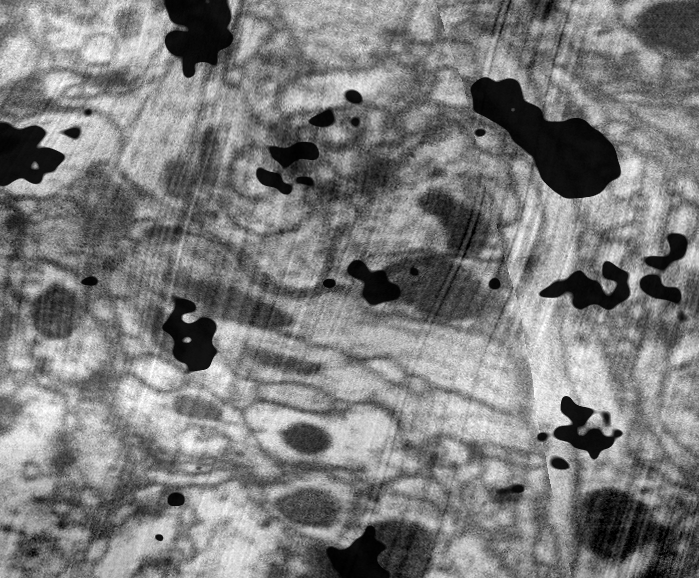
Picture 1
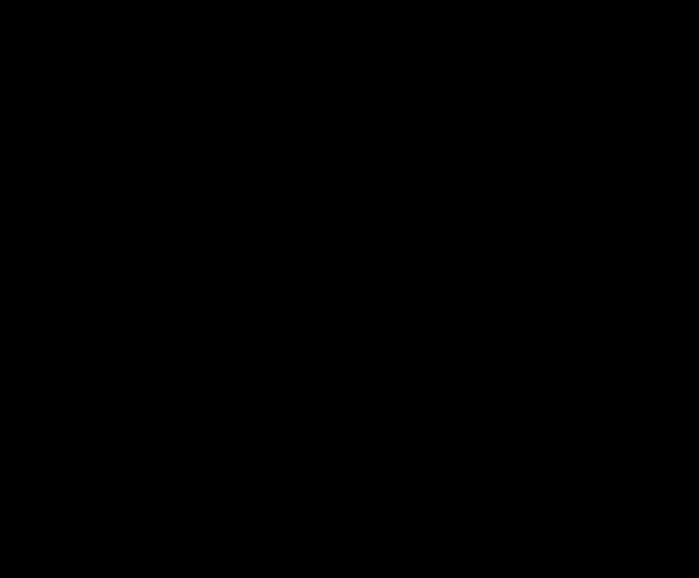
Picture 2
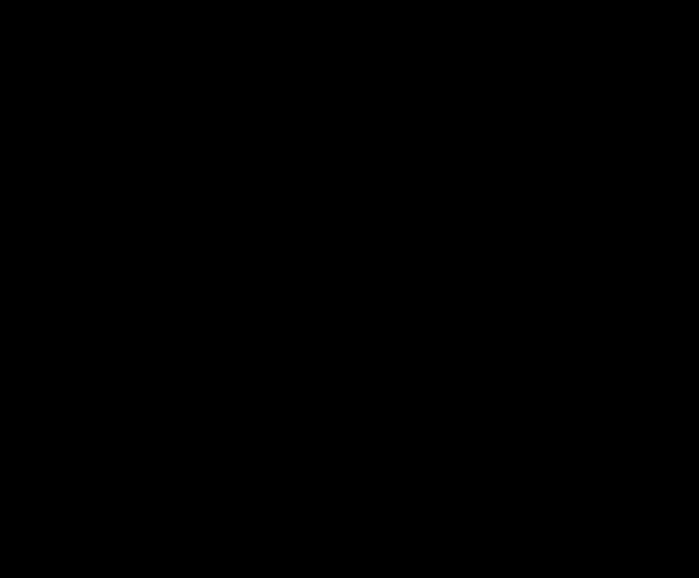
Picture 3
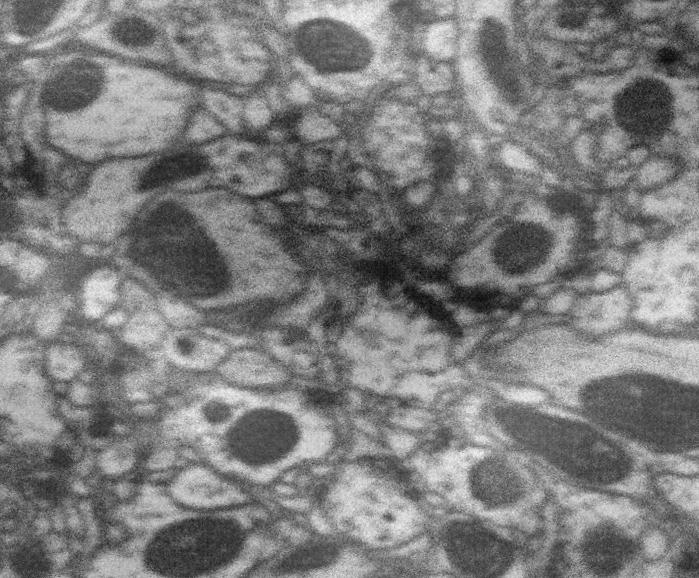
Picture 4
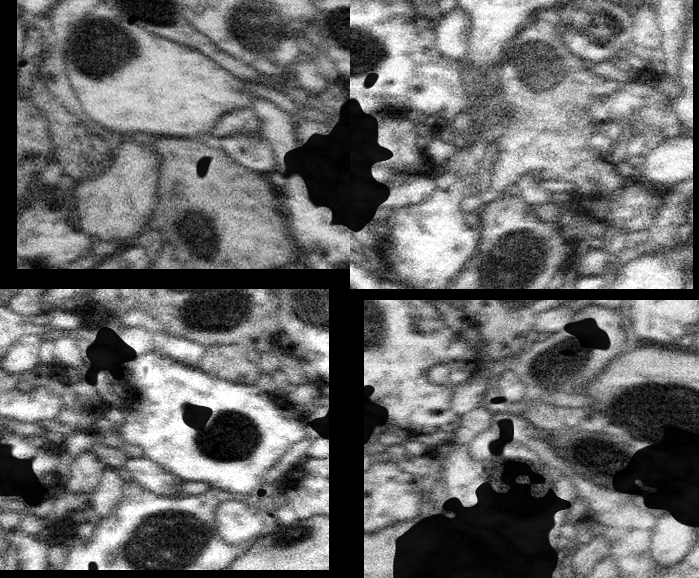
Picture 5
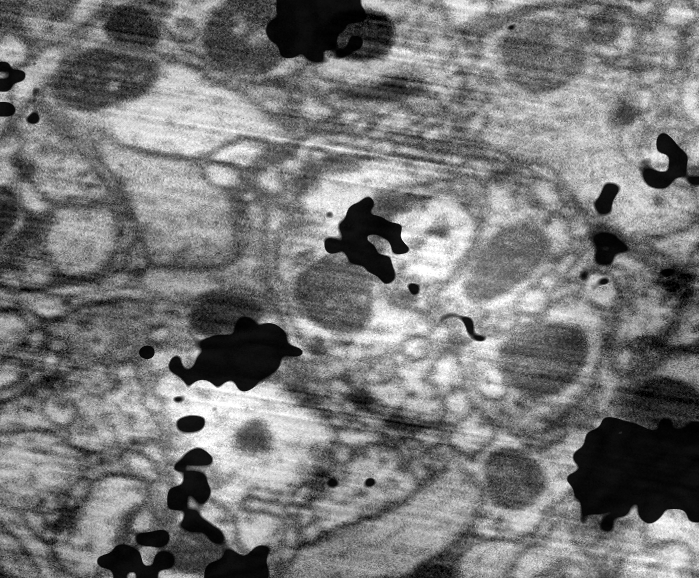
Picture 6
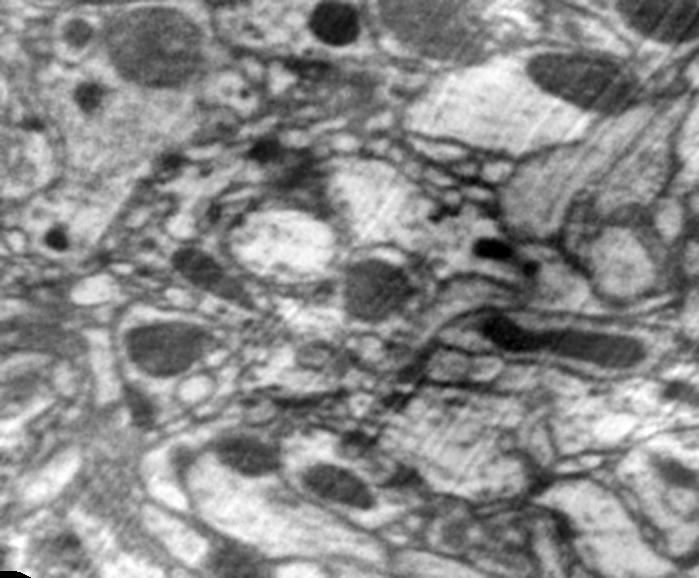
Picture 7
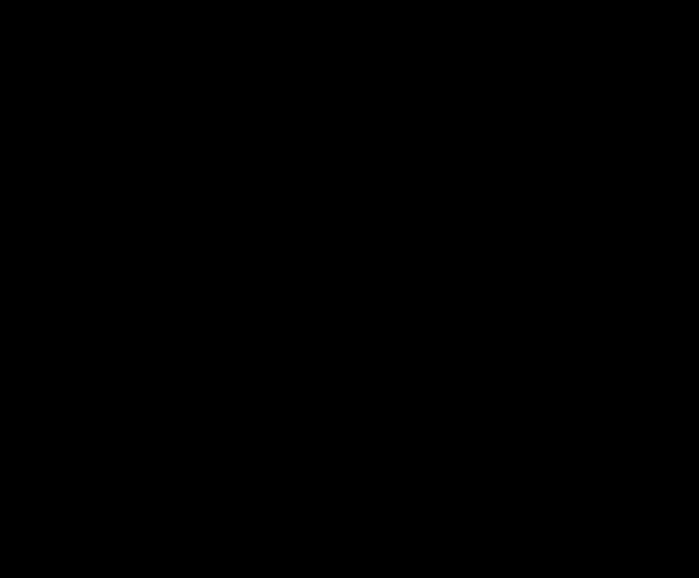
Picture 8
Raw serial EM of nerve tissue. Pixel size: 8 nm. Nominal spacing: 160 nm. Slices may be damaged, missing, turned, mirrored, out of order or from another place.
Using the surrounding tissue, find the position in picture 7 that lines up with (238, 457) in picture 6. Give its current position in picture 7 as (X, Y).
(470, 461)

